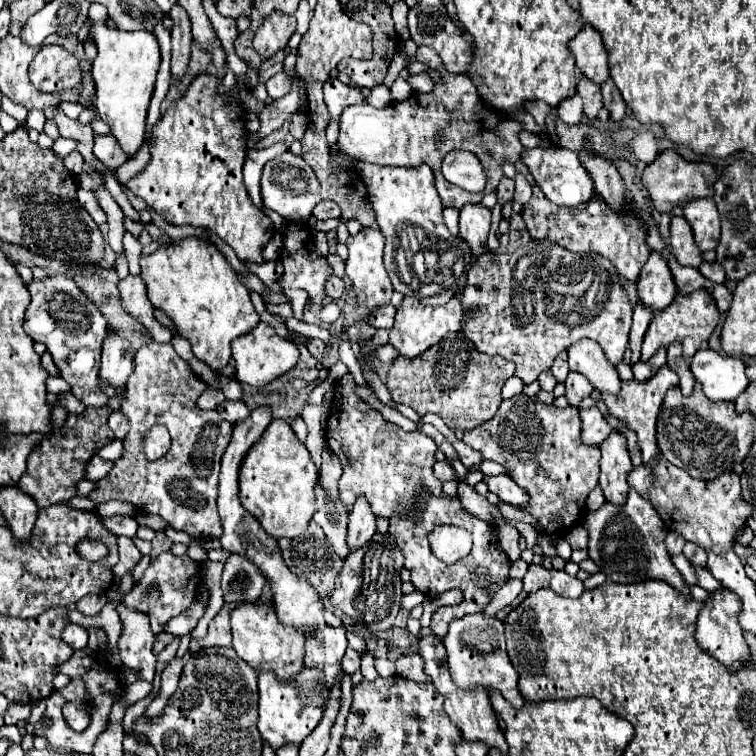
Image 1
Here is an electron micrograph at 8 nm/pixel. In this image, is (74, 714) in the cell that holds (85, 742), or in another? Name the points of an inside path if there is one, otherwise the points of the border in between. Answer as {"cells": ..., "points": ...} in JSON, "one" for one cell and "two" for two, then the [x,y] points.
{"cells":"two","points":[[66,703],[62,707],[63,716],[67,724],[75,732],[80,733],[84,732],[91,723],[91,704]]}

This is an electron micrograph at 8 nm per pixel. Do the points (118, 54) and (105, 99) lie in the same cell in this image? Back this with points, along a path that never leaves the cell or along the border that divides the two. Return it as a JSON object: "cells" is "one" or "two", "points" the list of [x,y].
{"cells":"one","points":[[121,88]]}

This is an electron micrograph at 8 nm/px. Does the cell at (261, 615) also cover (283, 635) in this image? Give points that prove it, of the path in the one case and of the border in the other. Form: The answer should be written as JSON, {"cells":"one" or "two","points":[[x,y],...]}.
{"cells":"one","points":[[268,626]]}

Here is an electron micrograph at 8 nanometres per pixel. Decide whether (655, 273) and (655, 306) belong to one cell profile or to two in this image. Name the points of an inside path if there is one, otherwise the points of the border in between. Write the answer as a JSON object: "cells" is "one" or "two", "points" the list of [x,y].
{"cells":"one","points":[[657,290]]}

